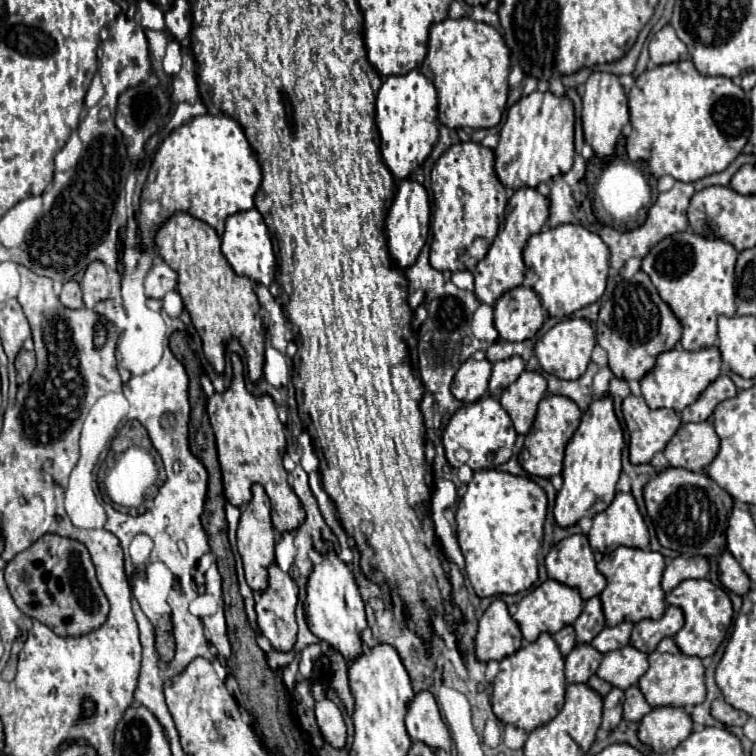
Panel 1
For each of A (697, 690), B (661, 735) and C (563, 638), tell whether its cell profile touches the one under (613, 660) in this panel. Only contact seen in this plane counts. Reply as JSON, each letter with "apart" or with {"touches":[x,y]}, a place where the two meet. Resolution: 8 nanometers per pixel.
{"A":{"touches":[645,671]},"B":"apart","C":"apart"}

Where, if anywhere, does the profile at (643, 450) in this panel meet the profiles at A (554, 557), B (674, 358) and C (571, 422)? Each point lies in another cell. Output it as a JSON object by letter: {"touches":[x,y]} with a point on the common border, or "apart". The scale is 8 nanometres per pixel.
{"A":"apart","B":{"touches":[658,408]},"C":"apart"}

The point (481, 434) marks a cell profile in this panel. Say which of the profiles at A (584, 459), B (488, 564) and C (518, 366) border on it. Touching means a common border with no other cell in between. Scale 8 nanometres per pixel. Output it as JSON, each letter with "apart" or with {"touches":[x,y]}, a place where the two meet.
{"A":"apart","B":{"touches":[485,468]},"C":{"touches":[492,396]}}

